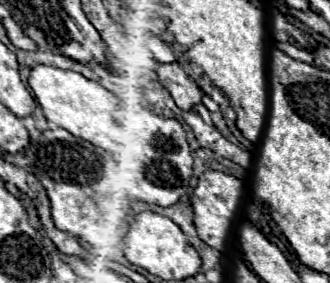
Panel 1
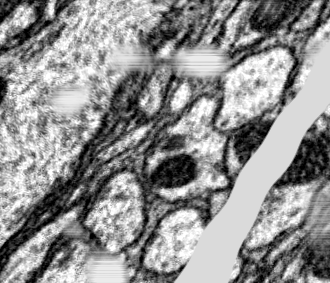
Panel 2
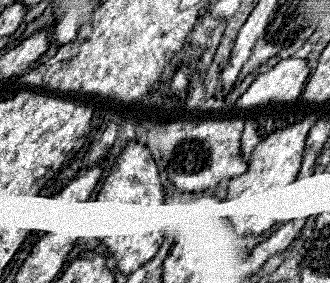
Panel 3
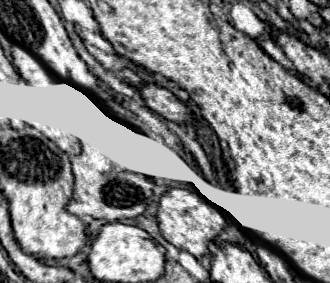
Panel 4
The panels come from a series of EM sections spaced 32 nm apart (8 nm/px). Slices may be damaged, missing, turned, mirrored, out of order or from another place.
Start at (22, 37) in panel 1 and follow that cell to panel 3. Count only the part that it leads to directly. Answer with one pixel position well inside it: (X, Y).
(322, 33)

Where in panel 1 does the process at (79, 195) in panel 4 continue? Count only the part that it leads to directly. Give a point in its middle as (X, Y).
(153, 162)

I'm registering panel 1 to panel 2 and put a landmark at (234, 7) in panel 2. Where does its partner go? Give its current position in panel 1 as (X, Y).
(95, 27)

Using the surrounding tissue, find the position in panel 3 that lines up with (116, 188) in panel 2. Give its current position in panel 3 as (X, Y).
(130, 165)

